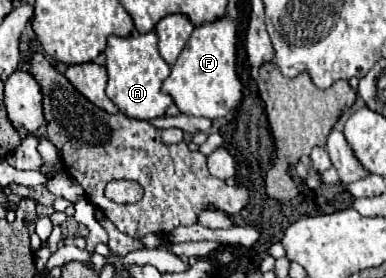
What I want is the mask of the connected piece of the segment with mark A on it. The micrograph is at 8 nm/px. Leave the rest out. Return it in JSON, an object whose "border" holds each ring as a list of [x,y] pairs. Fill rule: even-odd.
{"border":[[[148,31],[144,35],[128,35],[118,37],[110,35],[106,45],[106,69],[108,69],[108,87],[106,95],[118,105],[118,109],[134,119],[150,121],[166,113],[172,97],[162,93],[162,81],[170,75],[170,65],[158,53],[158,35],[156,31]]]}

